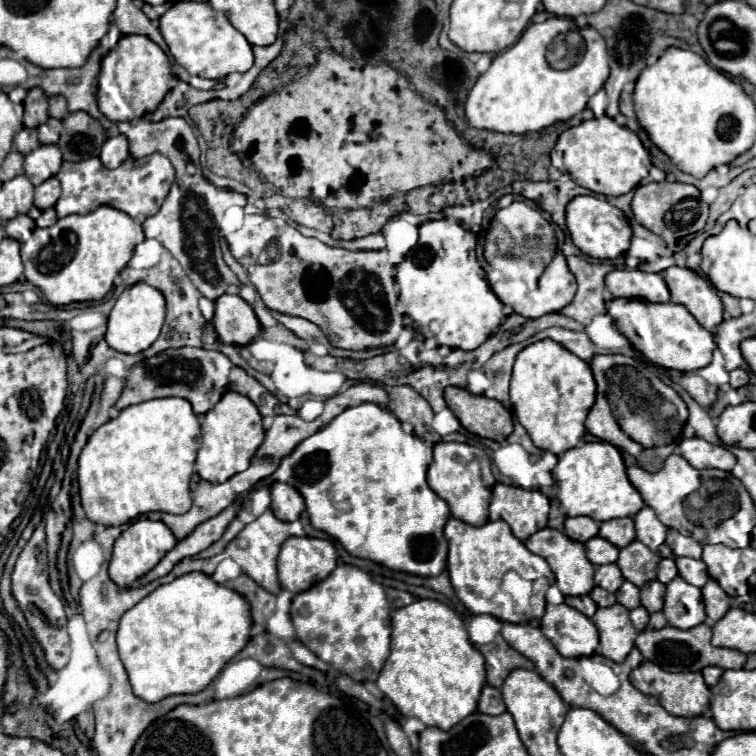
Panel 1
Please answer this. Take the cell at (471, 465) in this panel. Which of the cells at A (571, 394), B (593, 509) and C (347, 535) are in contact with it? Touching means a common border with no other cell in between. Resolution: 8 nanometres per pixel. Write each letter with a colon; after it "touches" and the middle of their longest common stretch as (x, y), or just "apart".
A: apart
B: apart
C: touches (435, 492)

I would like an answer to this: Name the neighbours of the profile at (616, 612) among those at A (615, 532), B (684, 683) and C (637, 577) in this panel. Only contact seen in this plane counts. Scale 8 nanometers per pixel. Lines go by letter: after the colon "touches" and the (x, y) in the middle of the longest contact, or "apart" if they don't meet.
A: apart
B: touches (635, 638)
C: apart

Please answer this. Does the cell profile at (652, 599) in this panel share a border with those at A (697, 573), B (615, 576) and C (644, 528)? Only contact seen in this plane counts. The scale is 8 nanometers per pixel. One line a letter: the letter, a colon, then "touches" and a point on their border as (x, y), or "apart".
A: apart
B: apart
C: apart

